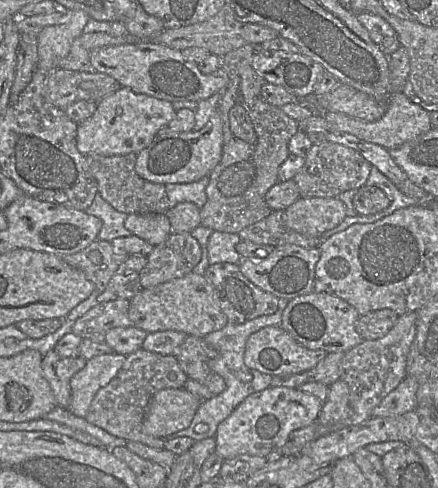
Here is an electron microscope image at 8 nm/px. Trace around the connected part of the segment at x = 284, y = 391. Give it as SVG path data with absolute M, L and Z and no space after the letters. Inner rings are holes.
M276 386L253 393L218 425L215 452L224 460L239 455L272 458L292 432L317 421L322 407L318 397L296 388Z

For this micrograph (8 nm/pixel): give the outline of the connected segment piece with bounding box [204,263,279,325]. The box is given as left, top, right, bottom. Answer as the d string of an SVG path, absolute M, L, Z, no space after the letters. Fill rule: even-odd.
M218 263L209 265L204 277L213 287L221 311L227 317L229 324L241 325L263 315L273 315L278 310L279 298L261 290L250 282L241 273L238 264Z

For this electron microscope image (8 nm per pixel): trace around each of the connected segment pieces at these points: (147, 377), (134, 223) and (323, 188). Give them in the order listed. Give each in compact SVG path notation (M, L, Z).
M137 350L126 356L117 375L96 393L84 419L115 437L164 449L166 439L155 438L143 431L145 410L155 393L166 388L183 388L187 378L174 355Z
M165 213L130 214L125 220L125 227L154 247L162 244L171 235L171 224Z
M325 141L313 144L305 157L303 167L293 180L301 198L334 198L348 190L358 190L366 184L372 165L357 151L347 146Z

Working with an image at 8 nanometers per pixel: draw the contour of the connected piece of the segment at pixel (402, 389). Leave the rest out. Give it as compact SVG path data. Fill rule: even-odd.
M406 376L381 403L373 409L372 417L394 417L414 410L417 405L418 382Z

